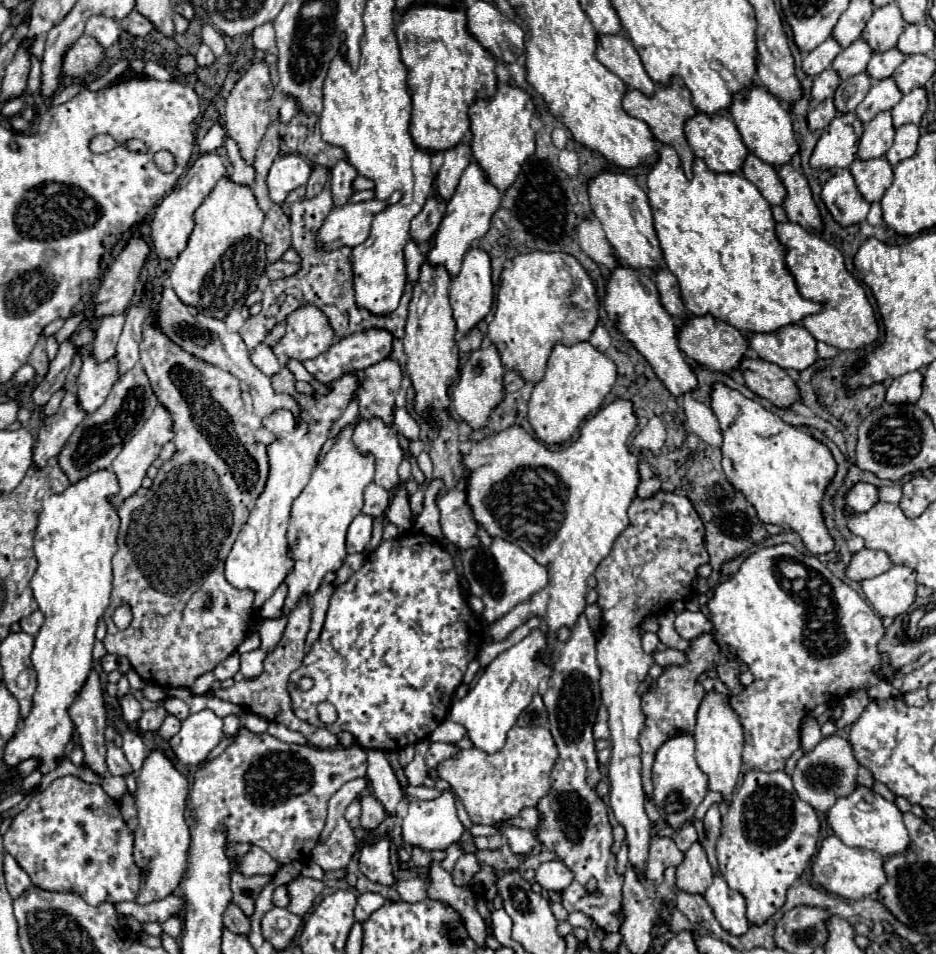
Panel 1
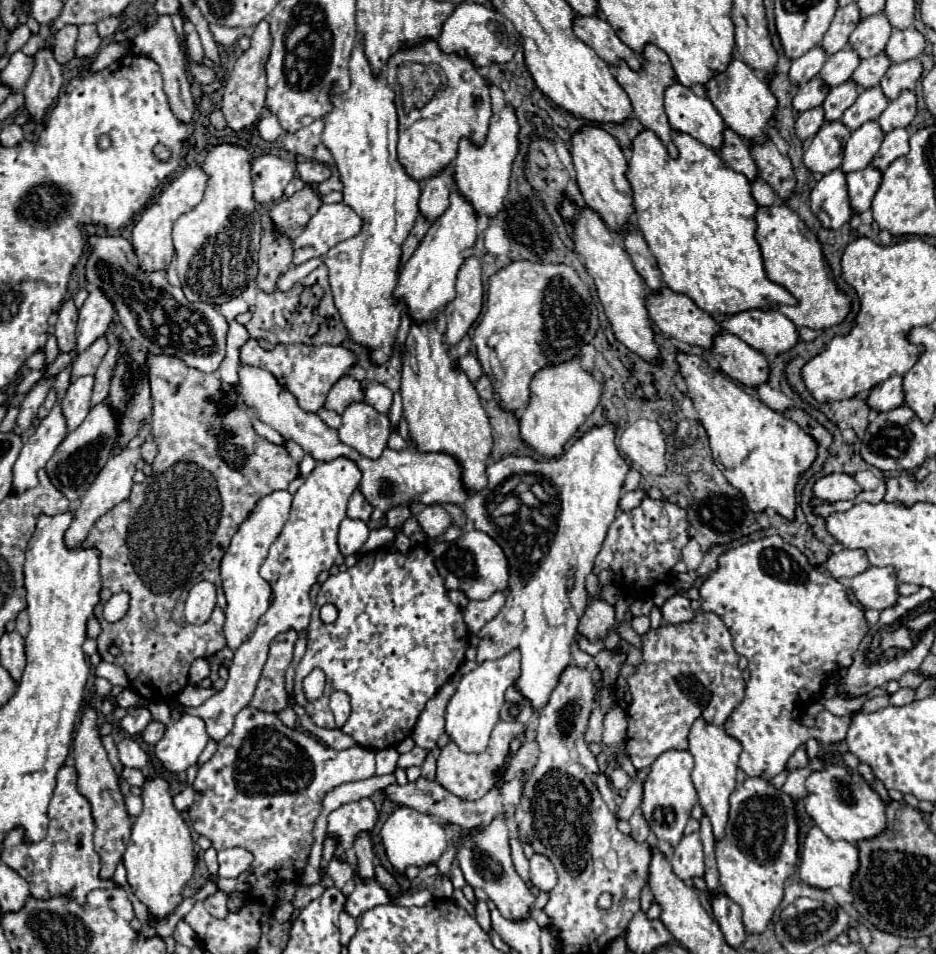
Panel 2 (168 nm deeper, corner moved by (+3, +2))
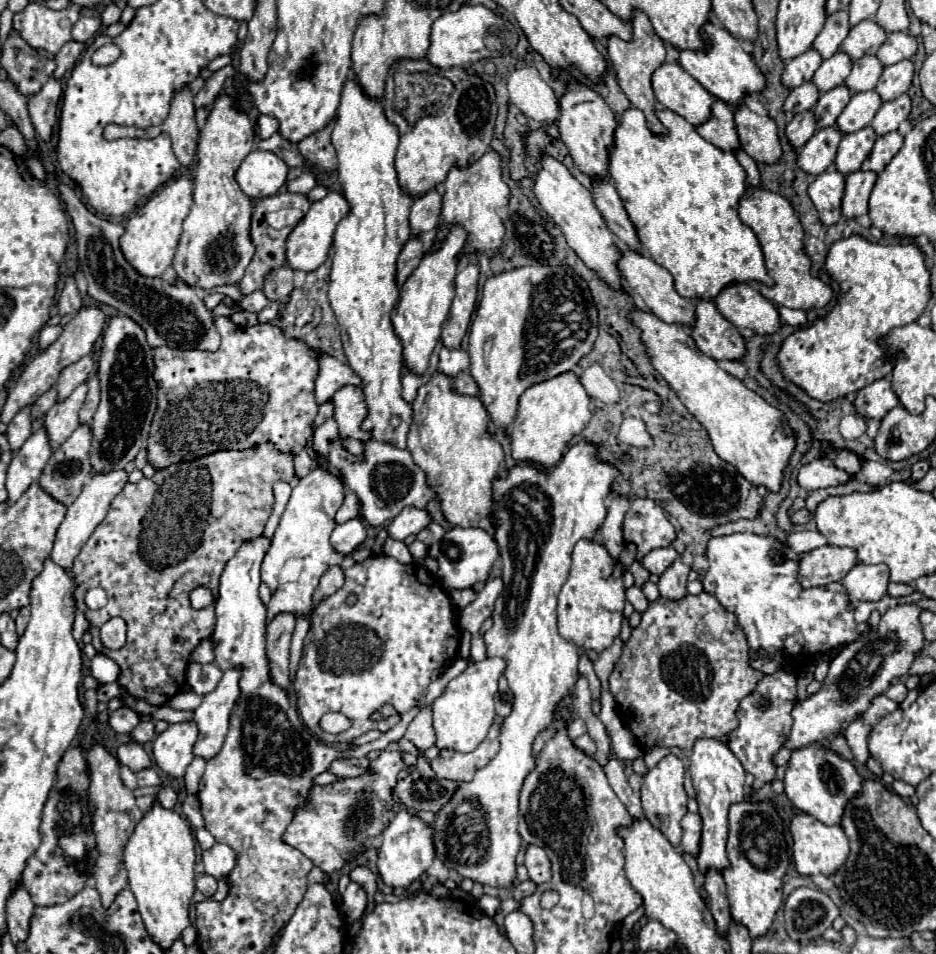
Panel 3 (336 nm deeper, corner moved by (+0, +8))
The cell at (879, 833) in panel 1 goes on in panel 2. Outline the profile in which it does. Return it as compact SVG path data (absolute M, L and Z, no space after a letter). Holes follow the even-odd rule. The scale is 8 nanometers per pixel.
M832 764L826 766L822 772L812 774L806 786L810 794L804 800L804 808L828 838L856 844L862 840L882 836L886 832L888 828L886 806L858 772L852 772L842 764Z

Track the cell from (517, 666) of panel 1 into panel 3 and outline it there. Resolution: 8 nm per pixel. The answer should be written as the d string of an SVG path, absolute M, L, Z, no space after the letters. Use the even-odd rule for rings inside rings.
M485 658L481 662L469 664L465 672L461 672L445 686L445 692L433 702L433 728L437 736L437 748L471 752L483 742L495 720L493 692L497 692L497 680L503 674L503 668L503 658Z

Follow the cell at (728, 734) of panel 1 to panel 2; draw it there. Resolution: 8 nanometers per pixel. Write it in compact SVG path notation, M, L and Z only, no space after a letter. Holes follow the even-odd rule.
M696 720L690 728L690 754L694 756L694 770L692 770L692 782L698 792L698 800L704 808L704 814L710 818L714 836L722 838L724 828L728 822L728 798L732 790L736 788L736 770L738 770L738 758L742 752L742 744L726 732L724 726L706 722L706 720Z

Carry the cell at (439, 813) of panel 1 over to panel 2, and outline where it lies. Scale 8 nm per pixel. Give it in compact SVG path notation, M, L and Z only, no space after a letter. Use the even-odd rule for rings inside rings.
M398 806L390 818L382 826L382 840L386 848L386 856L392 862L396 872L404 872L406 866L426 866L430 862L436 862L442 852L446 850L446 830L444 826L430 814L418 812L408 806Z

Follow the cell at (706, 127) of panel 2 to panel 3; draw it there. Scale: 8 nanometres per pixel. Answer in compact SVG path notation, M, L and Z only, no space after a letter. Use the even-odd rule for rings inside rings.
M663 62L651 76L655 98L661 106L677 112L689 124L697 126L711 112L711 94L679 64Z

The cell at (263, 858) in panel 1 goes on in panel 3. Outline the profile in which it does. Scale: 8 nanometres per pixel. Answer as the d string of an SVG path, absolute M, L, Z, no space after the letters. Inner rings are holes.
M215 842L209 850L203 852L201 862L203 862L205 874L221 878L227 872L231 872L231 868L235 866L235 852L227 844Z

